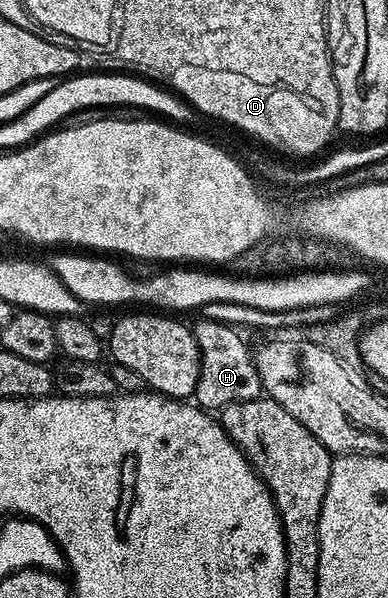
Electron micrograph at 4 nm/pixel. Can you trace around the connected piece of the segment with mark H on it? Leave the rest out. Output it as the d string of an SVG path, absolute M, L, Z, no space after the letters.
M198 317L191 329L201 353L201 371L195 384L196 405L210 412L220 412L227 404L262 397L261 377L257 371L254 351L241 339L242 331L215 319Z

